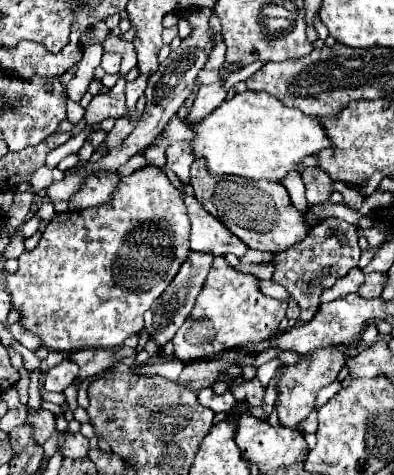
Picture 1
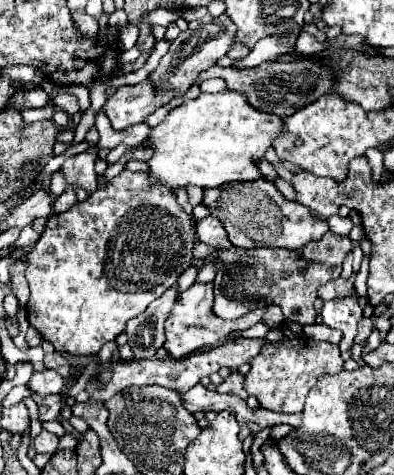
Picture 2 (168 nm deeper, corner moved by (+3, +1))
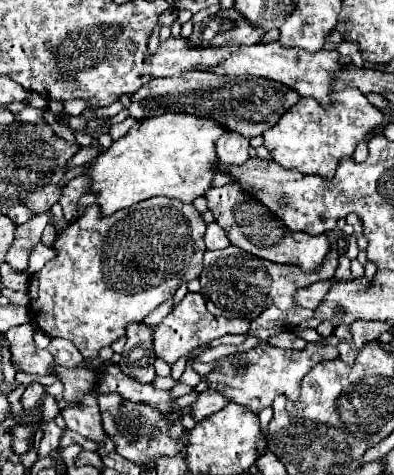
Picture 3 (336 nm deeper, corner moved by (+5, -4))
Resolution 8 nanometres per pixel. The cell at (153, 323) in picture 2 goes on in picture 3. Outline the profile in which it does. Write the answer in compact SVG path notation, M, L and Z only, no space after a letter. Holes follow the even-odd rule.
M133 322L131 326L127 326L125 336L127 336L127 344L123 348L123 358L119 362L119 368L127 376L139 382L153 382L155 352L151 350L153 346L151 326L147 326L145 322Z

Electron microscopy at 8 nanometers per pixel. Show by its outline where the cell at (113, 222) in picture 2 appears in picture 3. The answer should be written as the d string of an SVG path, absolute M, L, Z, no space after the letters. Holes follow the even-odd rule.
M151 198L131 208L119 210L109 218L99 214L99 206L87 206L83 216L73 220L57 234L53 248L57 256L49 260L41 272L29 278L29 318L51 338L67 338L75 342L85 360L99 356L103 346L111 346L125 336L129 322L139 322L151 314L161 302L169 300L183 282L199 278L203 252L205 224L193 204L183 204L173 198Z

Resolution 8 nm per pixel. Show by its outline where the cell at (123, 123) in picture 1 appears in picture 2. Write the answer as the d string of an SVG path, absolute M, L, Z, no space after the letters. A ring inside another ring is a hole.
M91 147L85 153L77 153L69 157L59 171L65 175L67 185L77 185L87 191L87 195L93 195L97 191L97 173L95 173L95 159L97 159L97 149Z

